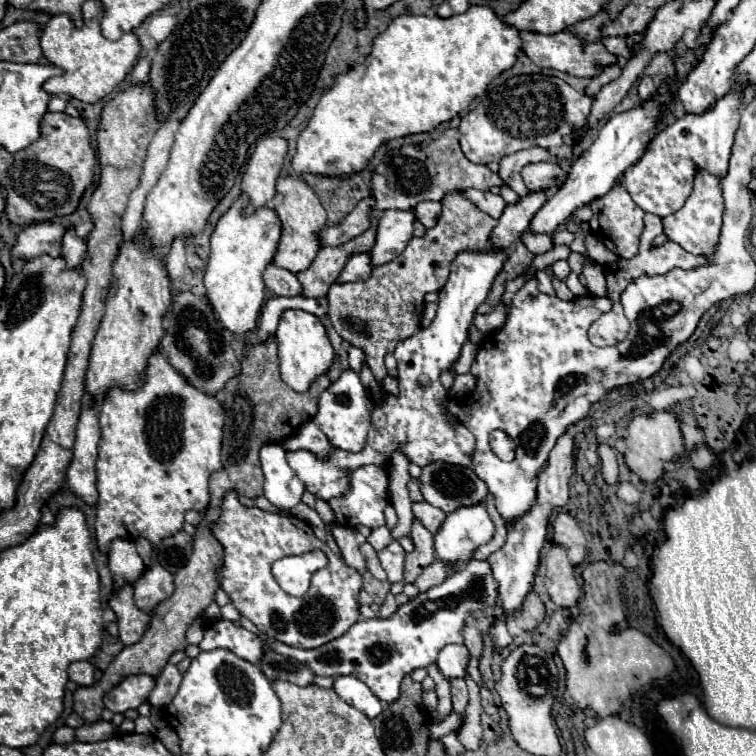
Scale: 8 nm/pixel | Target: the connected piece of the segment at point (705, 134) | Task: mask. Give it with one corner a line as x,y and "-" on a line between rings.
733,84
731,90
721,100
717,100
711,110
699,116
685,114
675,118
661,134
651,140
645,156
621,176
619,186
623,186
633,196
639,208
661,218
683,208
699,168
711,172
719,180
727,174
733,136
739,128
739,110
745,96
747,88
743,88
743,84

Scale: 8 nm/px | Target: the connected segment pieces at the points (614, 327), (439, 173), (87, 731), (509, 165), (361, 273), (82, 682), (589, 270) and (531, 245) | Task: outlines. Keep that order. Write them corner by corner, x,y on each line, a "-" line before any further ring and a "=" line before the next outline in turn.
611,300
613,308
589,328
589,340
595,346
613,346
629,332
629,320
623,314
621,300
=
453,128
445,130
441,138
421,144
421,148
401,146
397,150
389,150
373,172
373,196
377,200
377,210
409,210
425,200
441,200
453,190
489,190
493,186
501,186
499,176
487,166
473,164
465,158
459,146
459,132
=
95,722
95,724
83,724
79,728
75,728
75,740
77,742
99,742
99,740
107,740
115,734
115,728
111,722
=
537,146
509,154
499,162
499,176
515,194
523,198
529,194
529,190
521,180
521,168
531,162
545,162
545,160
551,160
551,154
545,148
537,148
=
363,252
363,254
355,254
351,256
351,260
347,262
345,270
341,272
341,276
337,278
337,282
357,282
357,280
367,280
367,276
371,276
373,264
371,264
371,254
=
83,660
83,662
71,662
69,668
69,680
77,682
79,686
91,686
95,682
95,668
91,662
=
587,264
585,270
583,270
585,278
587,278
587,288
593,296
603,296
607,290
605,290
605,274
603,274
603,268
601,266
595,266
595,264
=
527,230
523,236
521,236
521,242
533,252
533,254
541,254
541,252
547,252
553,248
553,242
547,234
535,234
531,230

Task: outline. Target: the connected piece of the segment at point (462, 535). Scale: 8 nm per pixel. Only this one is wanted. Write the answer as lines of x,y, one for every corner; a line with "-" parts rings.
483,504
459,508
447,514
435,534
435,556
445,562
451,572
455,572
455,568
469,562
473,552
487,544
493,534
495,526

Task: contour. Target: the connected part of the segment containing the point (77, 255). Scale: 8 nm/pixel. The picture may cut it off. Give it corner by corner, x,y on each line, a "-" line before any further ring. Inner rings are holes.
69,230
65,236
63,236
63,258
67,262
69,268
75,268
81,264
83,256
87,254
87,240
77,236
75,230

